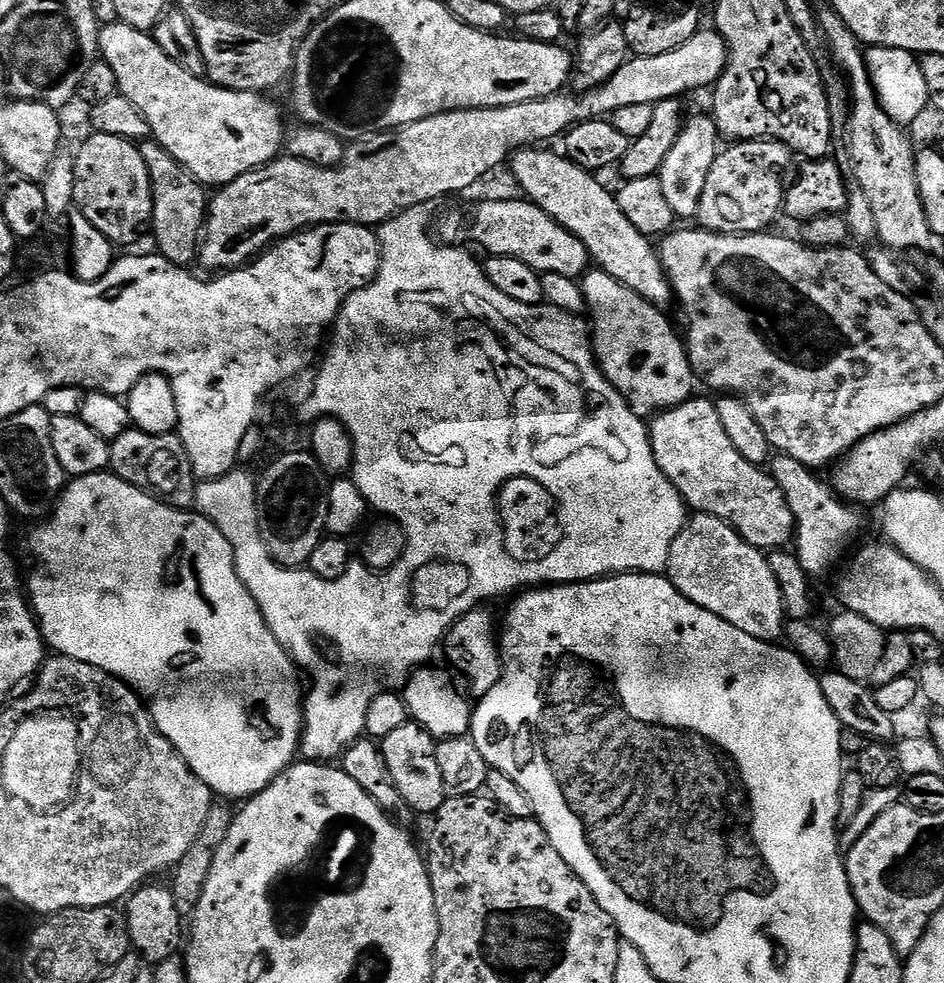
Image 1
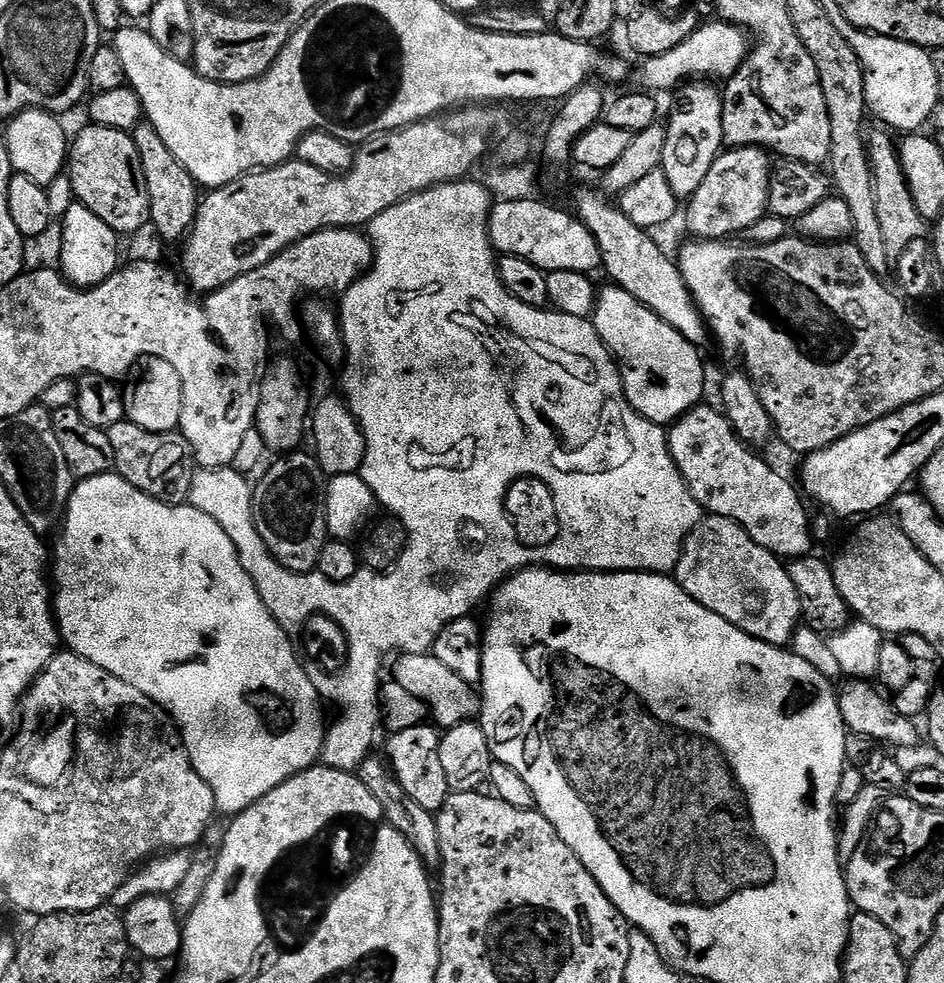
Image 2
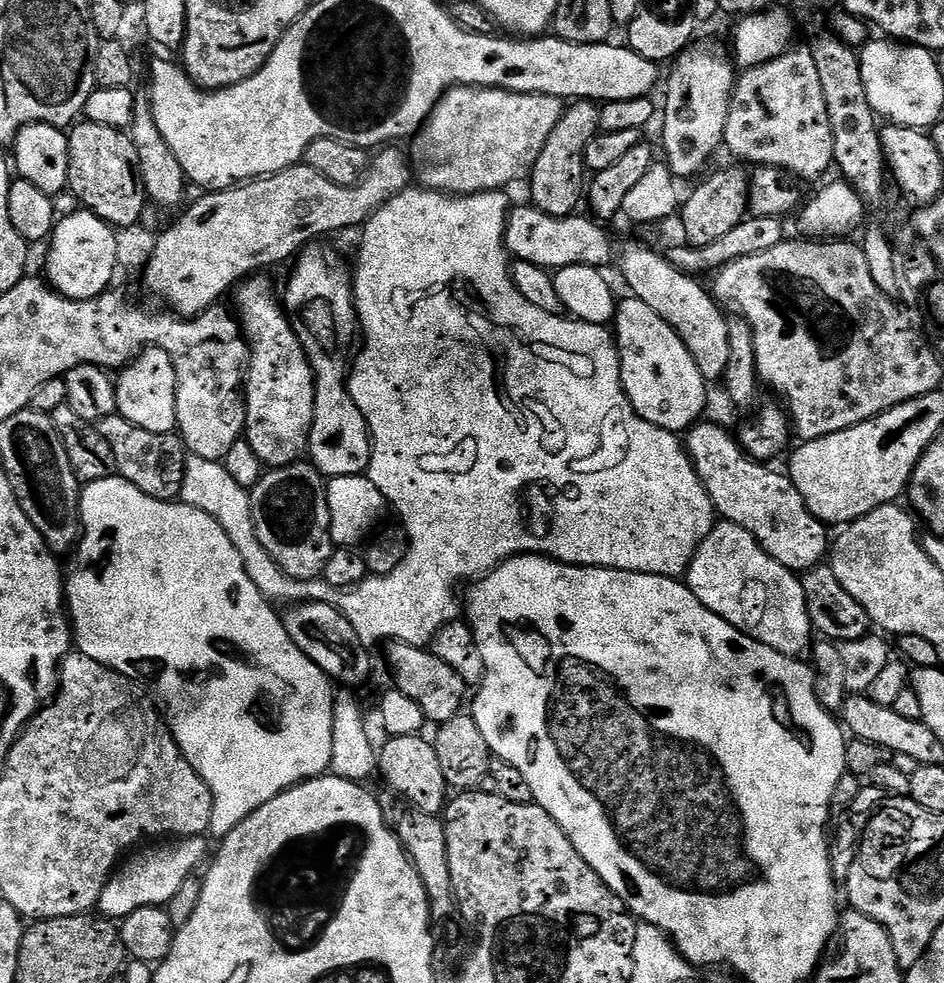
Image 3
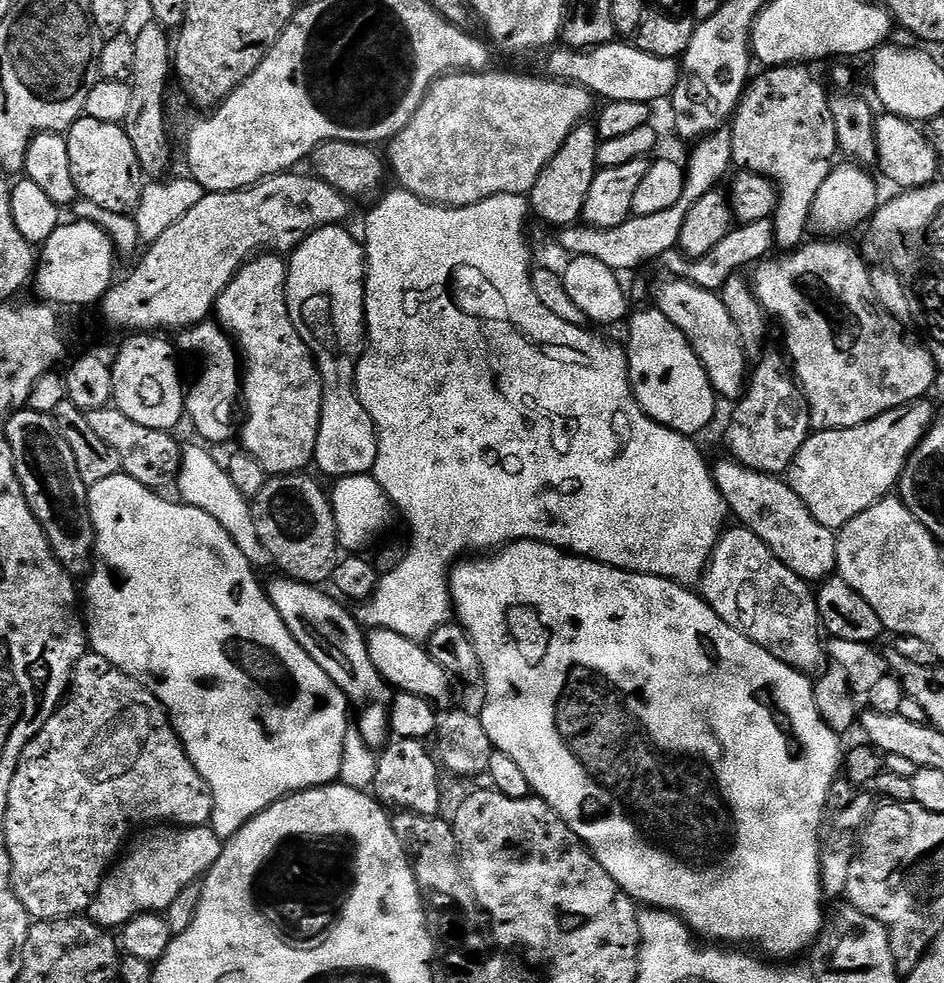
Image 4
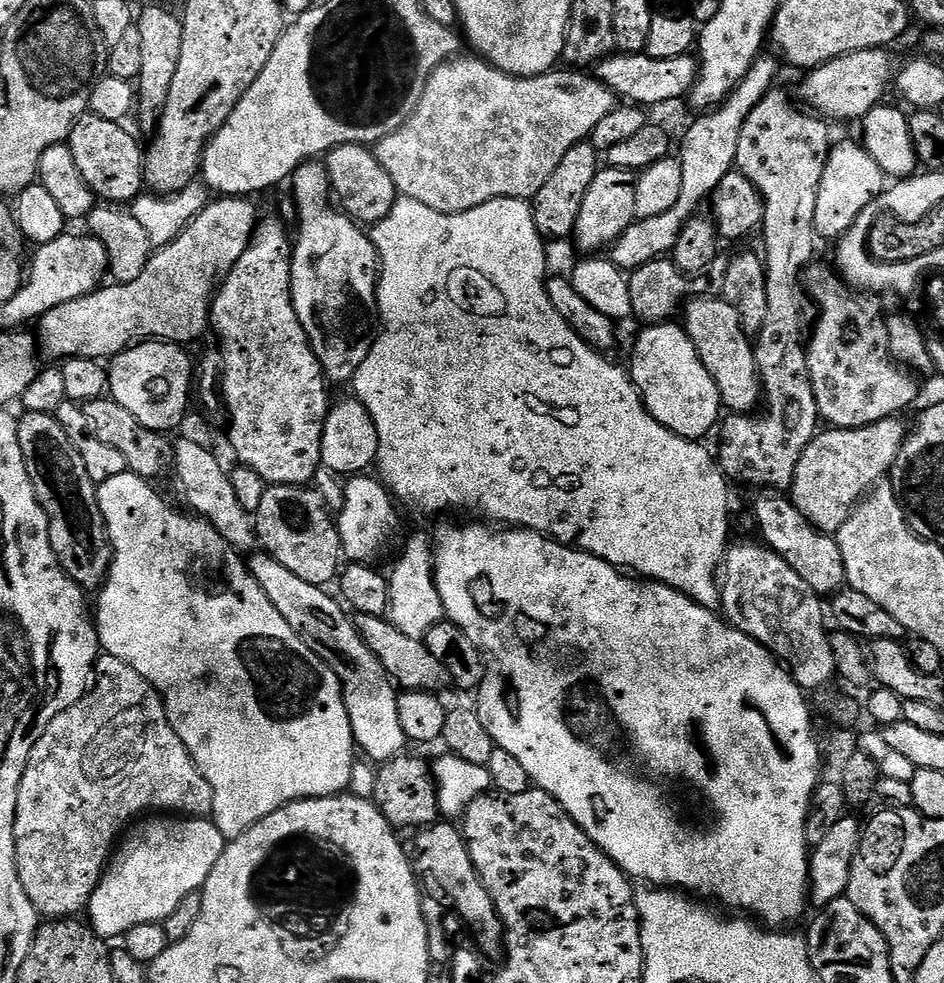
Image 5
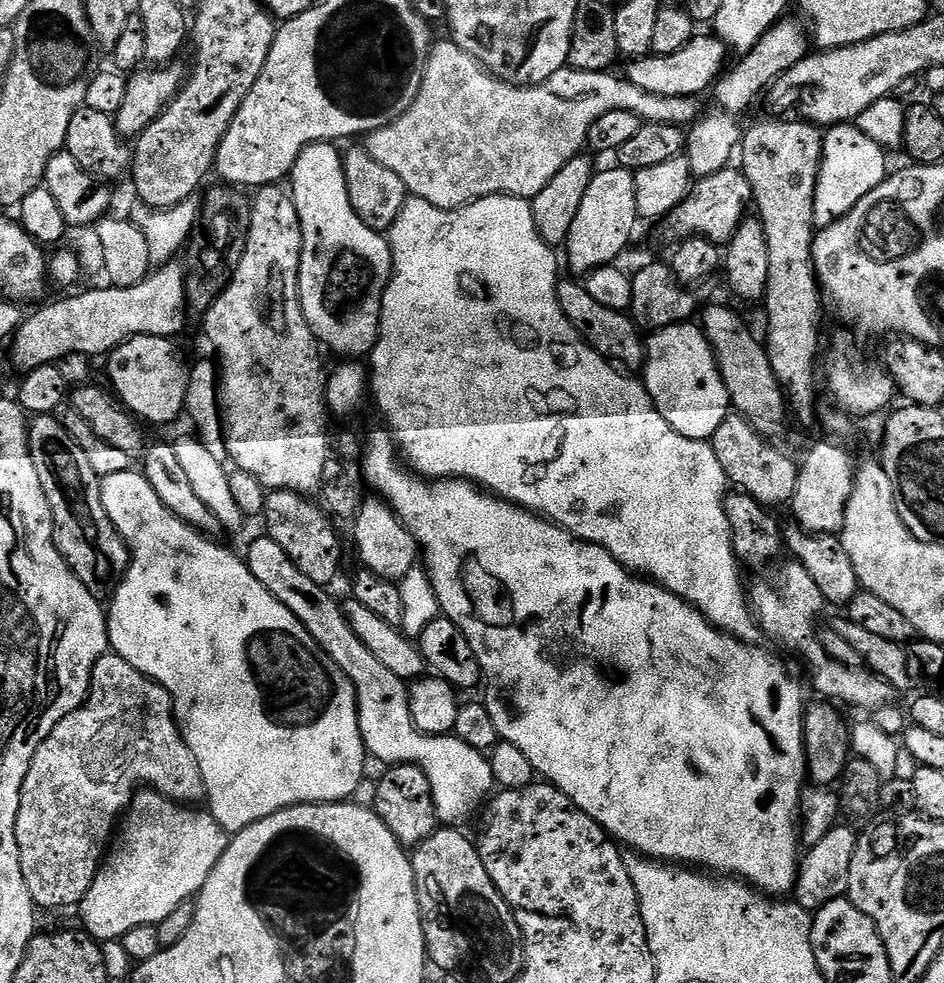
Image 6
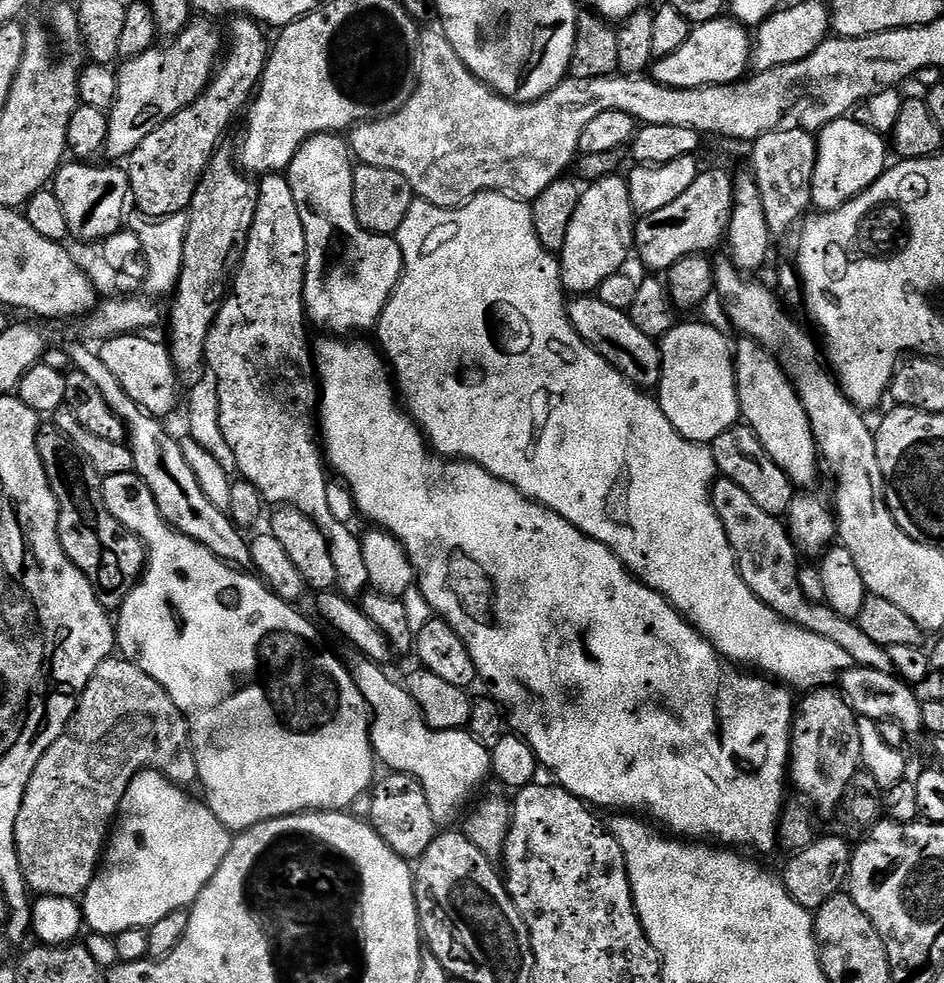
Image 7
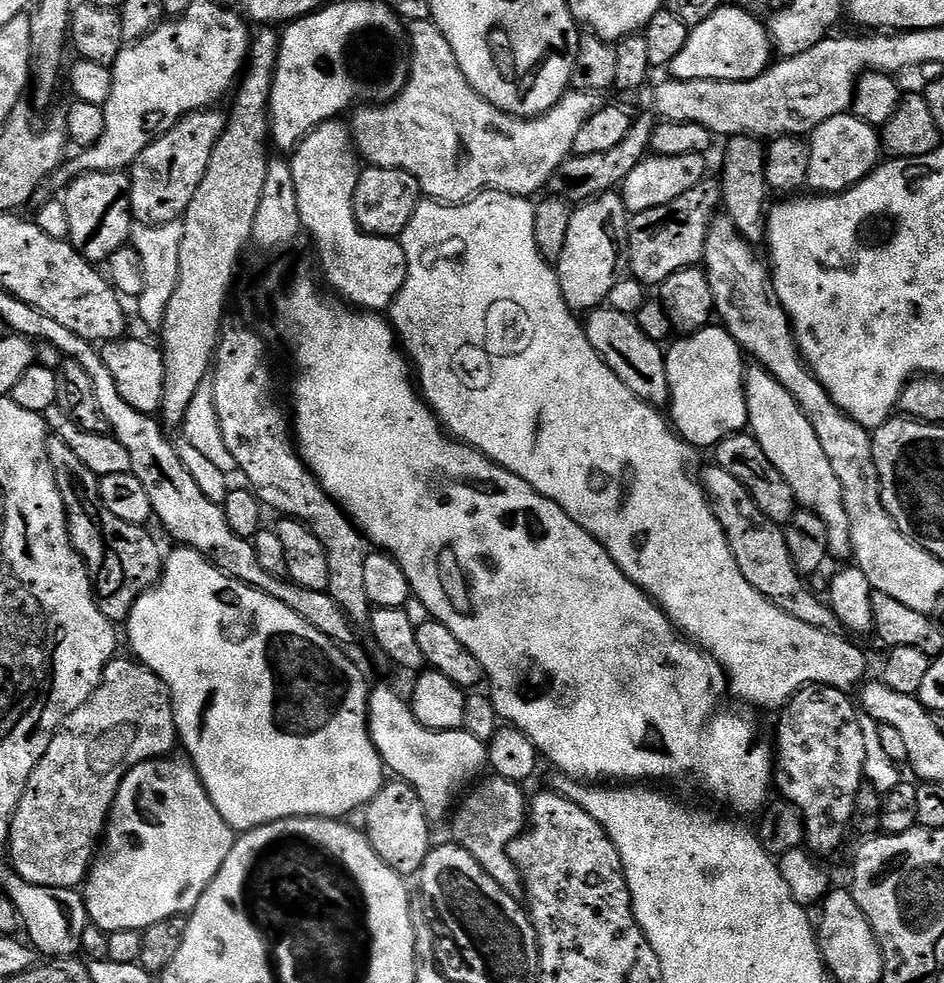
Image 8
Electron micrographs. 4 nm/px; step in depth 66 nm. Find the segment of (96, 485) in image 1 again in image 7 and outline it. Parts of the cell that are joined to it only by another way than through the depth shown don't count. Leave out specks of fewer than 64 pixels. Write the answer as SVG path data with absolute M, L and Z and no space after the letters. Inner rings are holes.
M135 471L103 477L102 499L109 514L144 543L146 553L144 574L140 582L128 591L128 597L118 609L120 617L117 615L114 620L116 648L123 659L131 660L146 674L150 674L150 678L154 678L154 682L158 682L170 694L177 713L186 725L186 739L198 766L198 784L199 787L204 787L203 799L218 818L218 822L239 834L253 828L255 824L276 820L279 816L294 816L298 812L313 810L351 809L354 798L365 795L373 787L374 753L372 742L368 739L370 717L349 665L344 665L334 653L323 652L324 640L320 637L319 630L302 613L295 612L292 609L295 607L289 601L272 593L263 580L247 571L233 568L225 560L210 554L206 546L194 542L194 538L186 538L186 534L167 524L158 510L158 502L154 502L154 494L150 494L146 482L142 482Z

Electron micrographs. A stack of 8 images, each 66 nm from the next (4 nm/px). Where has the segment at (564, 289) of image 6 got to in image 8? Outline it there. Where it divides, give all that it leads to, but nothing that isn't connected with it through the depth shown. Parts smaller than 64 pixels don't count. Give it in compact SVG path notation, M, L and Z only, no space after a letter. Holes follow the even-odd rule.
M601 306L587 313L583 326L586 338L590 338L590 346L598 350L610 370L614 370L614 374L618 374L618 378L622 378L622 382L626 382L626 386L630 386L630 390L642 398L642 402L651 404L657 410L668 404L665 349L647 337L631 315L620 313L611 306Z

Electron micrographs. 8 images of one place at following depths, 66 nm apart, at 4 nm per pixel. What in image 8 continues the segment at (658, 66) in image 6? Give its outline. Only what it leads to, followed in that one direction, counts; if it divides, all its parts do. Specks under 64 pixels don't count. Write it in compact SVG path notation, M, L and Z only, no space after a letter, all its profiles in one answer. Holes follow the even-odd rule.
M722 6L706 22L691 25L686 46L682 46L682 51L678 58L670 66L670 76L673 80L749 80L758 78L774 60L774 47L769 36L765 21L755 20L753 13L747 8L735 6Z

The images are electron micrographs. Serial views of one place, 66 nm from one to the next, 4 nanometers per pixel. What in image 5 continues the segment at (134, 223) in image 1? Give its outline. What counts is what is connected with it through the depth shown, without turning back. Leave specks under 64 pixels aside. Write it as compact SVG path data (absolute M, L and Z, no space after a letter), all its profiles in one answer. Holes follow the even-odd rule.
M85 114L76 119L66 141L74 154L74 166L78 166L78 174L82 174L86 186L90 186L92 193L101 201L112 206L127 205L146 188L141 141L124 127L123 123L115 124L106 118Z

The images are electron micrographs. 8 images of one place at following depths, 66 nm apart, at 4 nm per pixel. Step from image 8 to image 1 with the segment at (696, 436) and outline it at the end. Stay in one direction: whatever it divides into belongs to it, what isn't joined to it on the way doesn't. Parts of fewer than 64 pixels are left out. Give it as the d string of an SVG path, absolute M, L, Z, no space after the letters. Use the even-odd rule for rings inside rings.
M599 270L589 271L583 277L582 289L587 311L592 311L590 332L594 337L594 351L600 369L604 371L608 381L620 391L624 401L636 409L637 416L648 418L657 410L676 408L682 402L693 399L694 373L692 364L688 361L688 349L681 333L679 336L672 329L671 322L664 317L665 313L661 309L634 294L634 290L622 286L622 282L610 278L610 274Z

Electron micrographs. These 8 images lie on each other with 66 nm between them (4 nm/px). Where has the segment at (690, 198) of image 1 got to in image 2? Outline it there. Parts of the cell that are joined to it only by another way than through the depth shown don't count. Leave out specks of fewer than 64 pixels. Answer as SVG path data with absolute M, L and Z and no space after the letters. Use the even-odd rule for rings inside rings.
M688 82L679 89L676 109L666 119L666 146L662 154L662 170L677 198L691 198L702 186L702 178L710 174L710 166L725 147L722 130L724 97L721 89L711 88L708 82Z

